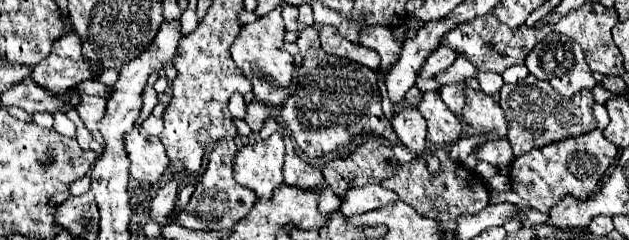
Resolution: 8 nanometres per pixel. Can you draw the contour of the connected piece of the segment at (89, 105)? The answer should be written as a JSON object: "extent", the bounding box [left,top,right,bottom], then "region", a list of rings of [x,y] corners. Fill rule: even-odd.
{"extent":[75,96,107,144],"region":[[[81,96],[81,104],[79,104],[75,110],[79,112],[83,124],[89,128],[91,136],[93,136],[99,144],[103,144],[103,136],[101,136],[97,124],[99,124],[99,120],[105,116],[107,102],[101,100],[99,96]]]}

